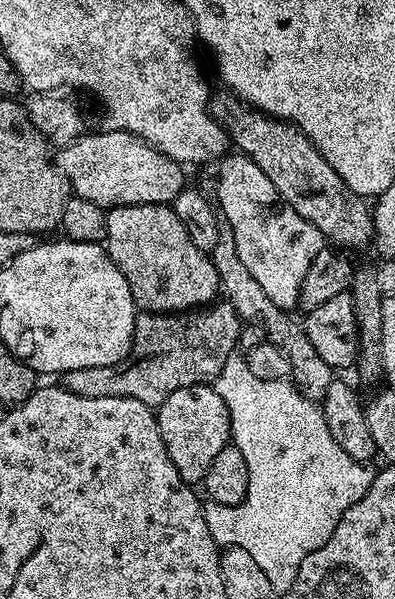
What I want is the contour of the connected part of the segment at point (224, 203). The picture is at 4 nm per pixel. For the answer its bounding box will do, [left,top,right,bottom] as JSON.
[214,152,326,311]

